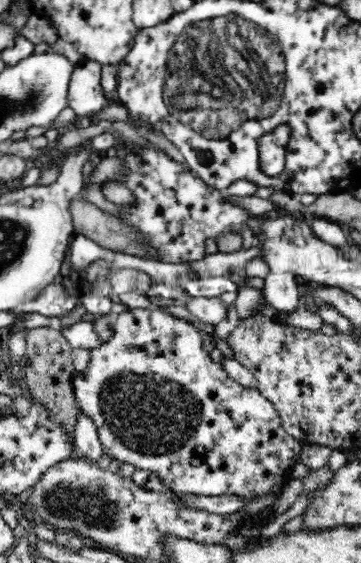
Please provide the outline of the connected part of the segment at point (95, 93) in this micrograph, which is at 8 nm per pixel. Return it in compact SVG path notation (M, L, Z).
M86 59L80 63L71 79L69 107L77 116L89 116L105 106L104 94L100 87L101 62Z

